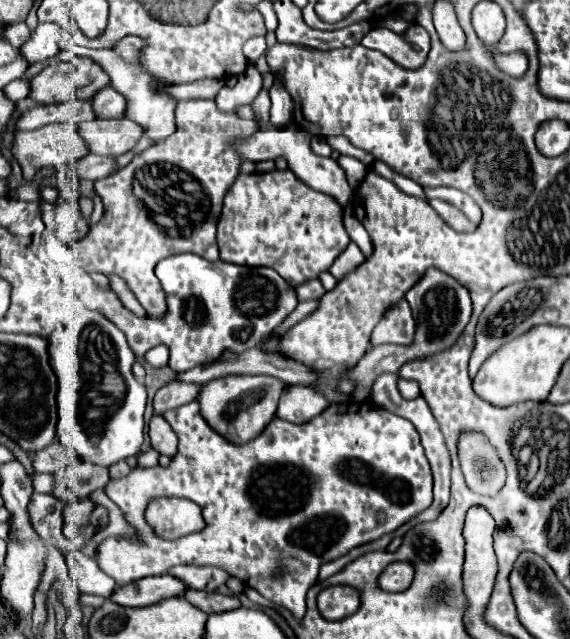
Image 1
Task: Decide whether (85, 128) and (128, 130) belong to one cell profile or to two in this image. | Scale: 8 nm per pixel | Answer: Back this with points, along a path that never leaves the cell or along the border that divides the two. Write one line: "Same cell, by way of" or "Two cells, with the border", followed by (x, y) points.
Same cell, by way of (87, 133)

